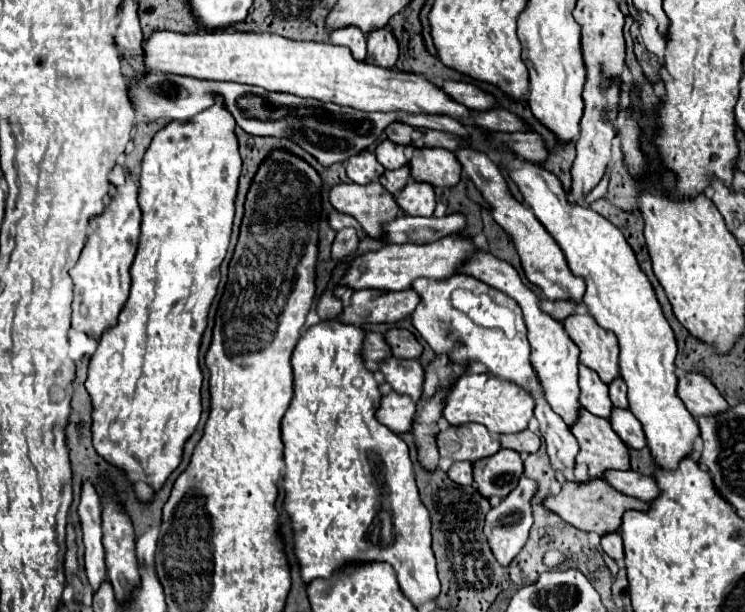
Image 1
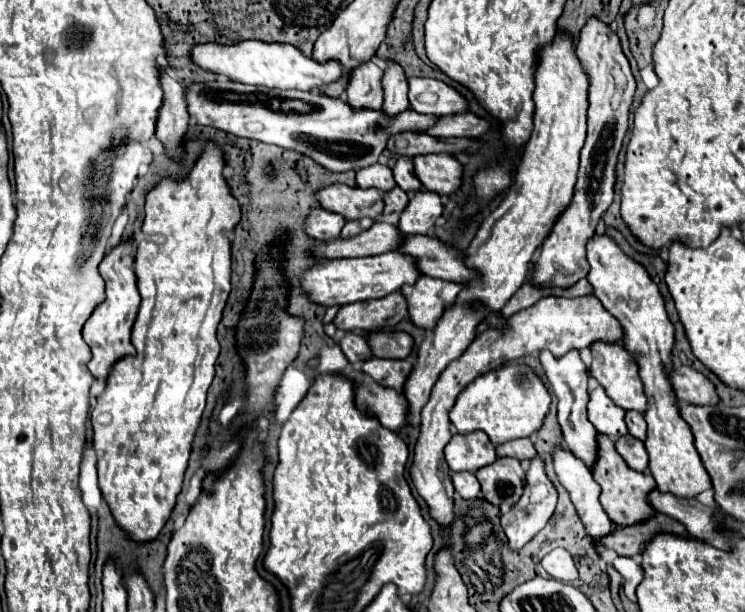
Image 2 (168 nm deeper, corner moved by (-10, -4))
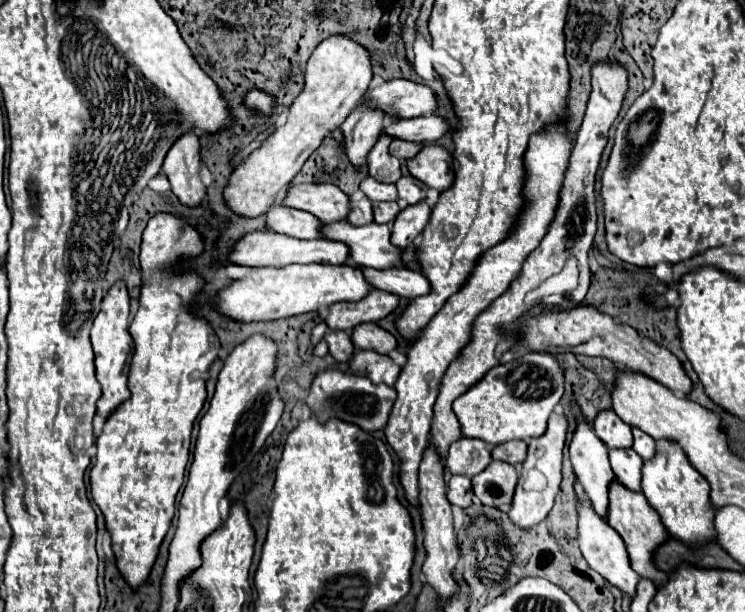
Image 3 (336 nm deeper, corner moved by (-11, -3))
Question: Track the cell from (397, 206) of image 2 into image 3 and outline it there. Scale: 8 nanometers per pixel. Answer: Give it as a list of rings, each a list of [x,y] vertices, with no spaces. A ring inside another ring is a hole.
[[[378,202],[374,204],[374,222],[378,224],[386,224],[390,220],[394,220],[400,212],[398,202]]]

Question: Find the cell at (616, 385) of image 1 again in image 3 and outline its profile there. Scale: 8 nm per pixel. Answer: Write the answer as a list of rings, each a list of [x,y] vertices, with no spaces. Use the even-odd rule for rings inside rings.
[[[632,428],[632,434],[634,434],[634,444],[632,444],[632,448],[634,448],[644,460],[652,458],[652,456],[654,456],[654,438],[648,438],[648,434],[644,434],[642,430],[636,430],[636,428]]]

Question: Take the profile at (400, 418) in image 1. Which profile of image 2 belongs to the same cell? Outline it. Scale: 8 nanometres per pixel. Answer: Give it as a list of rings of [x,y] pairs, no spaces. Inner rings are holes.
[[[355,383],[355,405],[359,411],[377,417],[379,423],[391,431],[407,423],[407,401],[395,389],[377,383]]]

